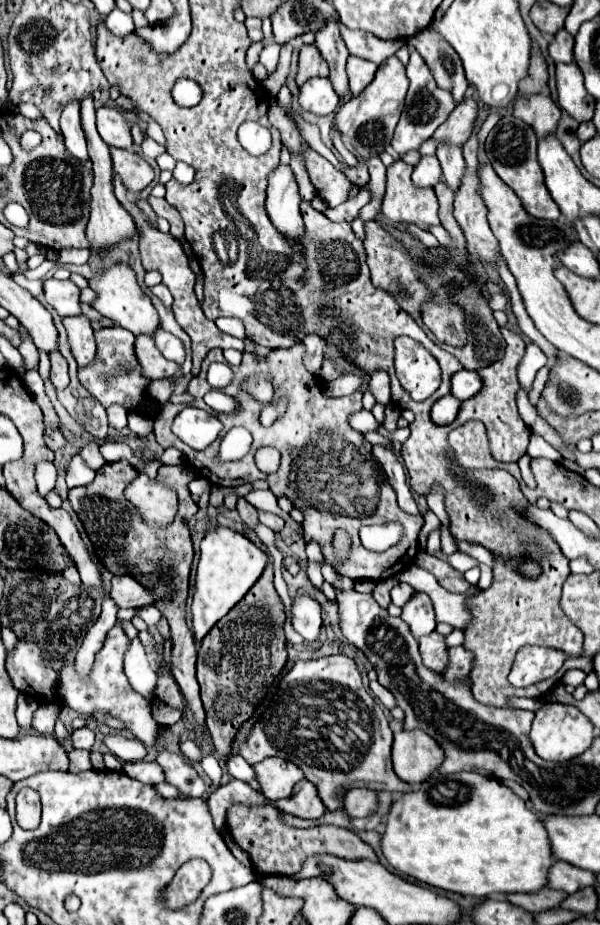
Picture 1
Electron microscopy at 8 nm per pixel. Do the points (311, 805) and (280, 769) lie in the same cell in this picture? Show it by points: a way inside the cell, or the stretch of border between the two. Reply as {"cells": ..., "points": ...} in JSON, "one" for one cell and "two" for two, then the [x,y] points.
{"cells":"two","points":[[271,801],[291,797],[293,789],[296,787],[296,784],[299,784],[302,780],[305,779]]}

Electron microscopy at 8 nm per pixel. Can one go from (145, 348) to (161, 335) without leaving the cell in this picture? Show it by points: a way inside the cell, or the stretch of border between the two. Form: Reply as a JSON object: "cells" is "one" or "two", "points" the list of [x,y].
{"cells":"two","points":[[153,336],[162,356],[181,365]]}

